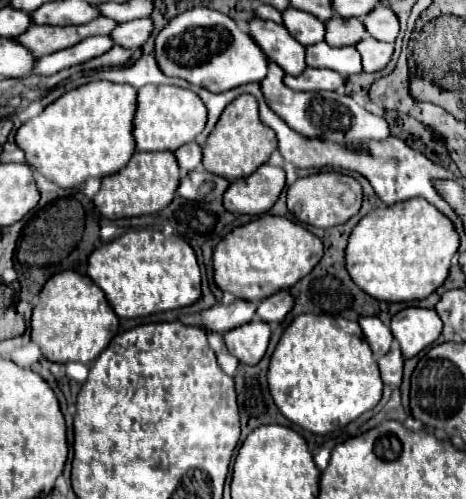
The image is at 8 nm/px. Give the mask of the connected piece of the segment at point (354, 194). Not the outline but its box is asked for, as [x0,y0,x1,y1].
[287,172,361,228]

